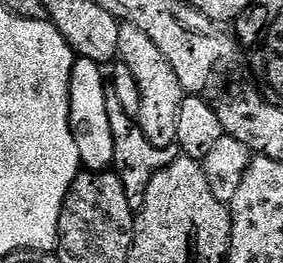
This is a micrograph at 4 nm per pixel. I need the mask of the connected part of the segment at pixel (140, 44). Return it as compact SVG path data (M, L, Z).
M123 24L118 31L118 57L121 64L136 75L140 87L140 115L136 118L142 133L157 149L166 151L177 142L176 123L180 119L180 107L184 90L174 68L164 59L160 47L134 25Z

